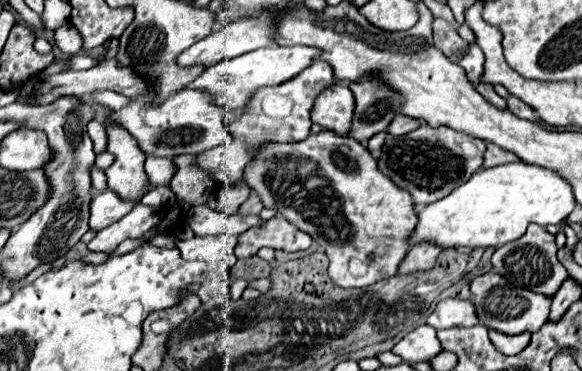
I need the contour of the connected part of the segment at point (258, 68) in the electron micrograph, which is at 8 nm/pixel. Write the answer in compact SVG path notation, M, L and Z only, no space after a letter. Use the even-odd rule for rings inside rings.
M268 45L250 53L244 53L240 57L234 59L226 59L220 61L212 67L208 67L196 81L192 81L188 87L190 89L204 89L210 91L212 95L216 95L216 103L224 105L224 107L244 107L248 103L248 97L252 97L252 93L260 87L266 85L280 85L292 77L296 77L296 73L302 73L308 65L312 65L312 61L320 55L320 49L312 49L312 47L284 47L284 45Z

